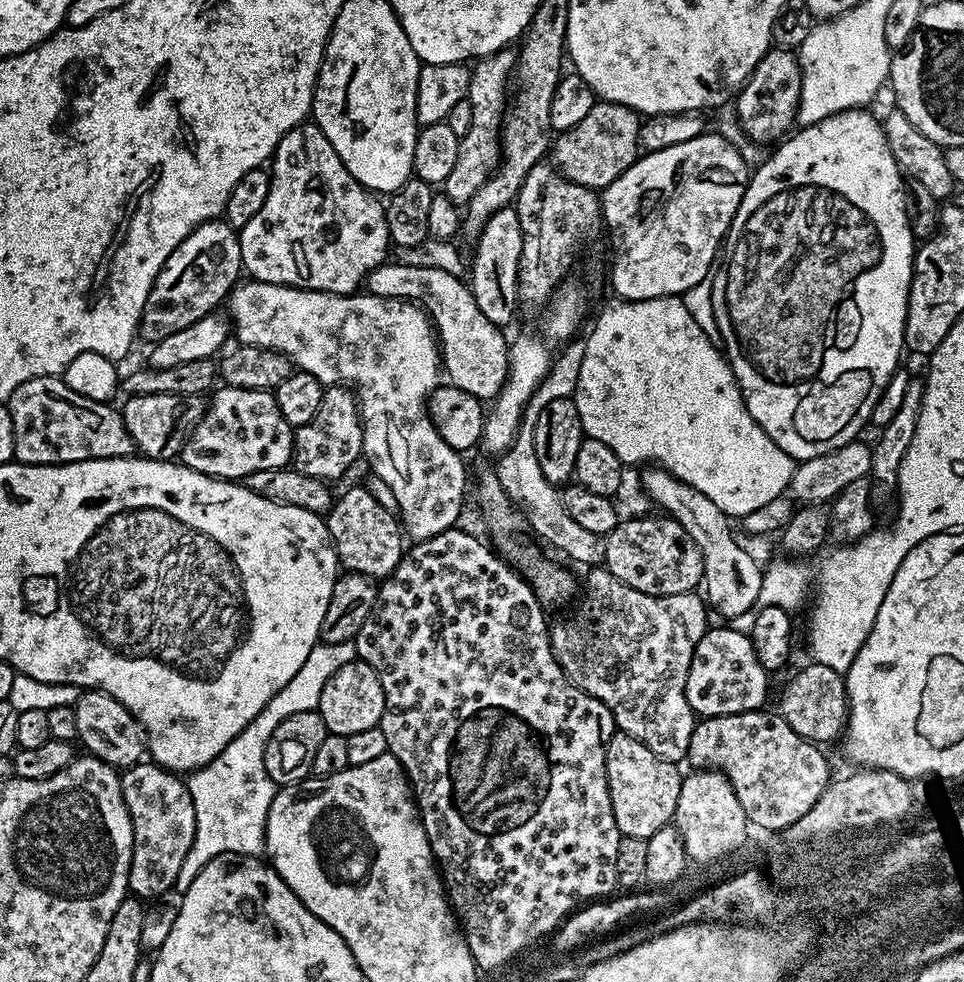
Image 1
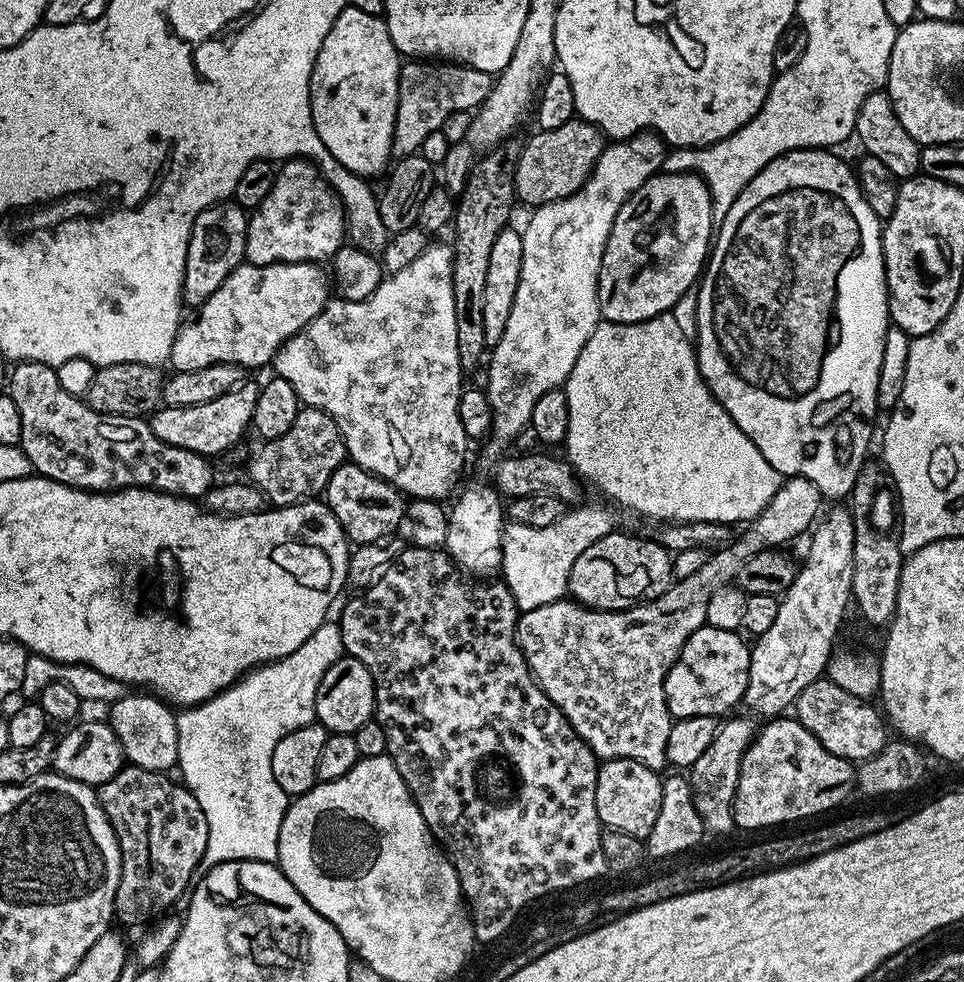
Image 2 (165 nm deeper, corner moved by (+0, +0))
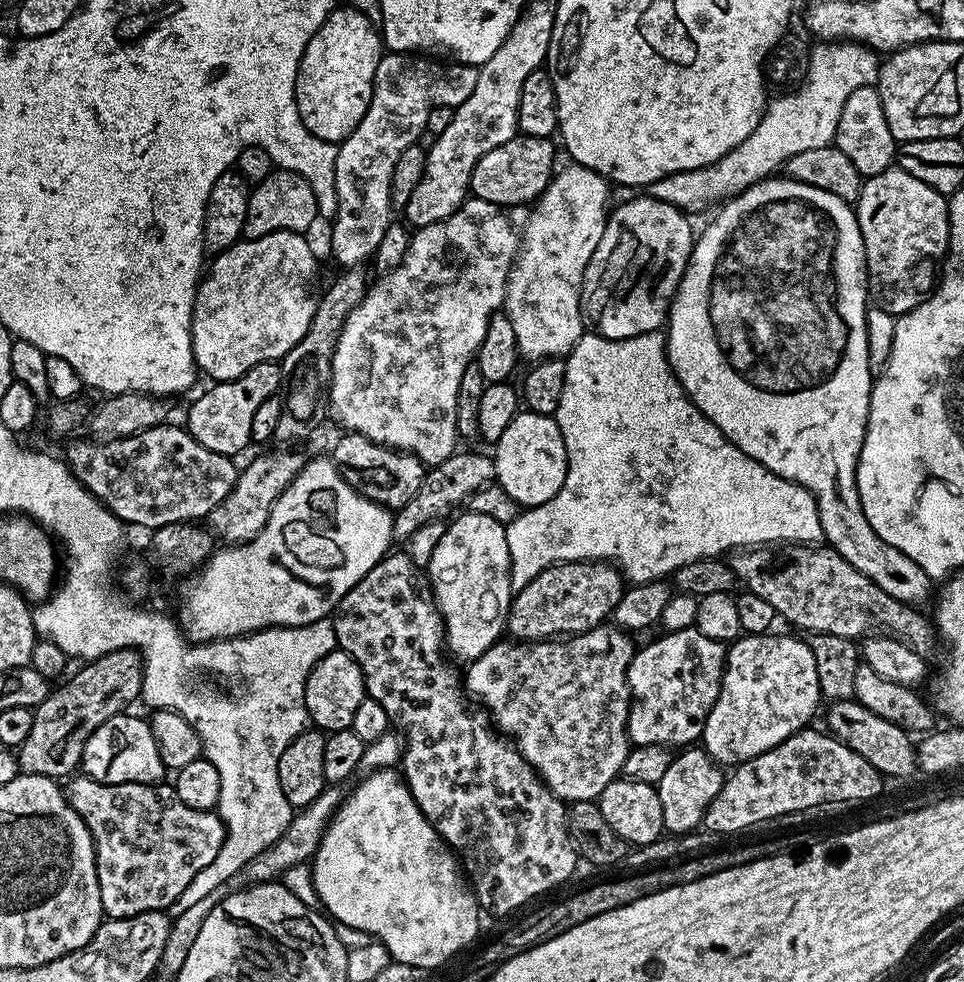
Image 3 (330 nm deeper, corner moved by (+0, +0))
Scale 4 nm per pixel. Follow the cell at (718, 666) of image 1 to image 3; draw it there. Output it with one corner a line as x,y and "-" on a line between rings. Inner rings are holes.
694,626
676,632
665,631
664,636
648,645
637,647
628,667
628,739
633,745
662,746
669,750
692,746
704,735
706,718
720,696
720,683
724,677
726,648
714,638
706,638

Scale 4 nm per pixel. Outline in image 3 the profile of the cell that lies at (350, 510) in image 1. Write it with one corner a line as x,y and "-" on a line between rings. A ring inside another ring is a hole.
345,431
344,437
332,448
330,459
340,469
342,478
359,496
373,500
383,508
395,510
406,506
414,494
418,494
418,486
422,486
426,468
420,459
409,452
398,452
384,444
374,442
357,432

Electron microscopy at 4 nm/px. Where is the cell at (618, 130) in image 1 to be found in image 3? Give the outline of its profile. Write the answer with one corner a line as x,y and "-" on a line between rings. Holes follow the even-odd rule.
518,134
510,142
498,146
498,150
490,150
490,154
483,156
478,166
474,168
471,195
477,200
485,200
501,206
528,203
531,205
539,201
557,167
556,148
551,144
552,142
551,139
543,136

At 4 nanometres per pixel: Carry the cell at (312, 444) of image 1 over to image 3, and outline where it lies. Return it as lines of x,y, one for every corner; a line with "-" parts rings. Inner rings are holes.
264,452
254,457
245,468
239,469
236,485
226,494
226,498
210,510
206,517
207,531
228,546
252,540
264,529
264,521
272,513
272,507
304,469
305,463
305,457
300,457
296,452

